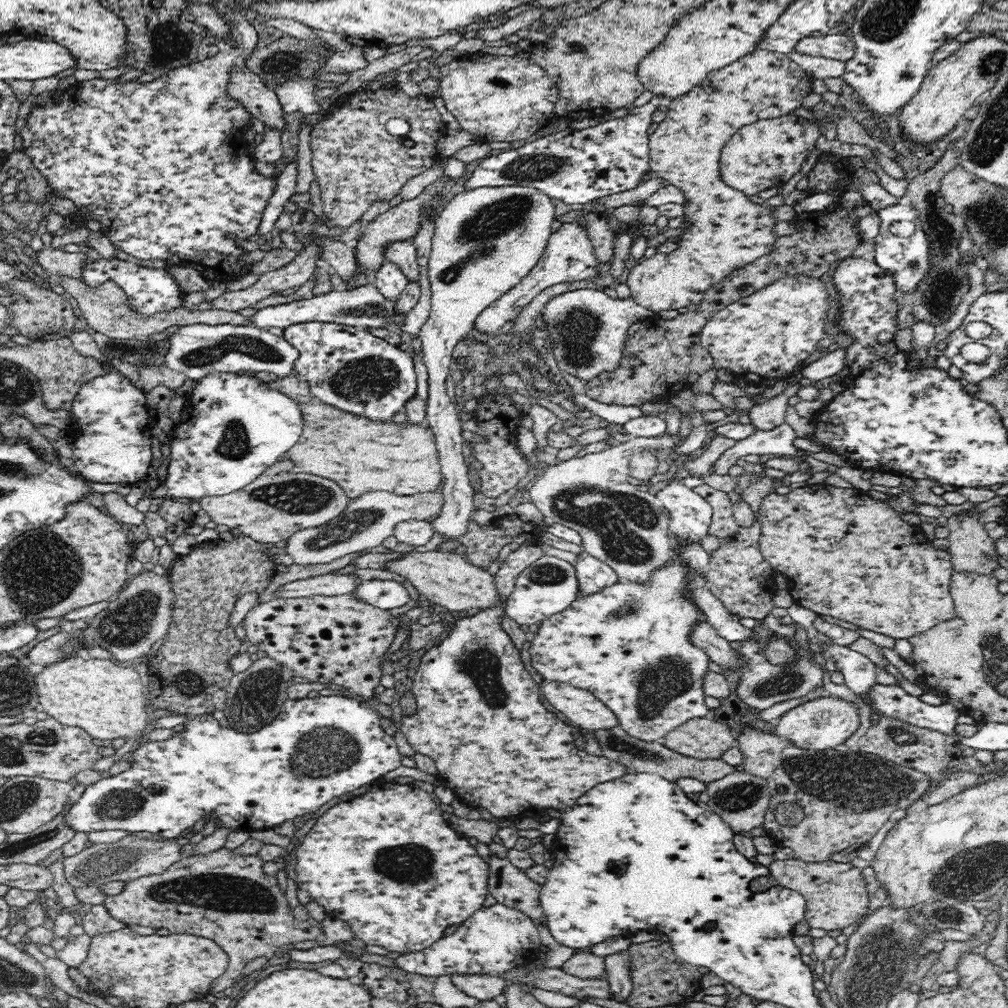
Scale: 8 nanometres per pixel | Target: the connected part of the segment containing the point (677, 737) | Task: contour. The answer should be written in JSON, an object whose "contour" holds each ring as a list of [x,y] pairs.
{"contour":[[[707,716],[693,718],[670,731],[660,740],[668,748],[700,759],[720,759],[721,754],[737,746],[736,732]]]}

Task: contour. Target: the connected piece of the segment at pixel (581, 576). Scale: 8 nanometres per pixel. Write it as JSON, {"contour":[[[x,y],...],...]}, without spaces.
{"contour":[[[585,550],[577,556],[575,565],[579,582],[578,597],[596,594],[606,586],[612,586],[620,580],[611,566],[604,564],[599,558],[594,558]]]}

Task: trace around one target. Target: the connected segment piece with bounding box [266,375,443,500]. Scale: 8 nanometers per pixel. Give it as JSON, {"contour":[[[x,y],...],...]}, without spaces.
{"contour":[[[299,376],[282,377],[266,383],[292,398],[304,414],[302,438],[286,458],[294,462],[294,470],[330,478],[344,488],[349,498],[372,490],[386,490],[398,496],[410,496],[418,492],[434,492],[440,488],[443,477],[434,448],[432,430],[418,424],[382,424],[368,418],[360,418],[339,408],[325,404],[312,395],[309,384]]]}

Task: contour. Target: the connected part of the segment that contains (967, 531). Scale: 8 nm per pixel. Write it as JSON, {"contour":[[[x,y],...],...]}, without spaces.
{"contour":[[[972,509],[958,513],[956,520],[943,515],[936,518],[936,525],[950,530],[950,553],[953,570],[956,572],[975,572],[992,576],[999,567],[996,558],[995,540],[990,538],[987,524],[980,521],[980,514],[971,514]]]}

